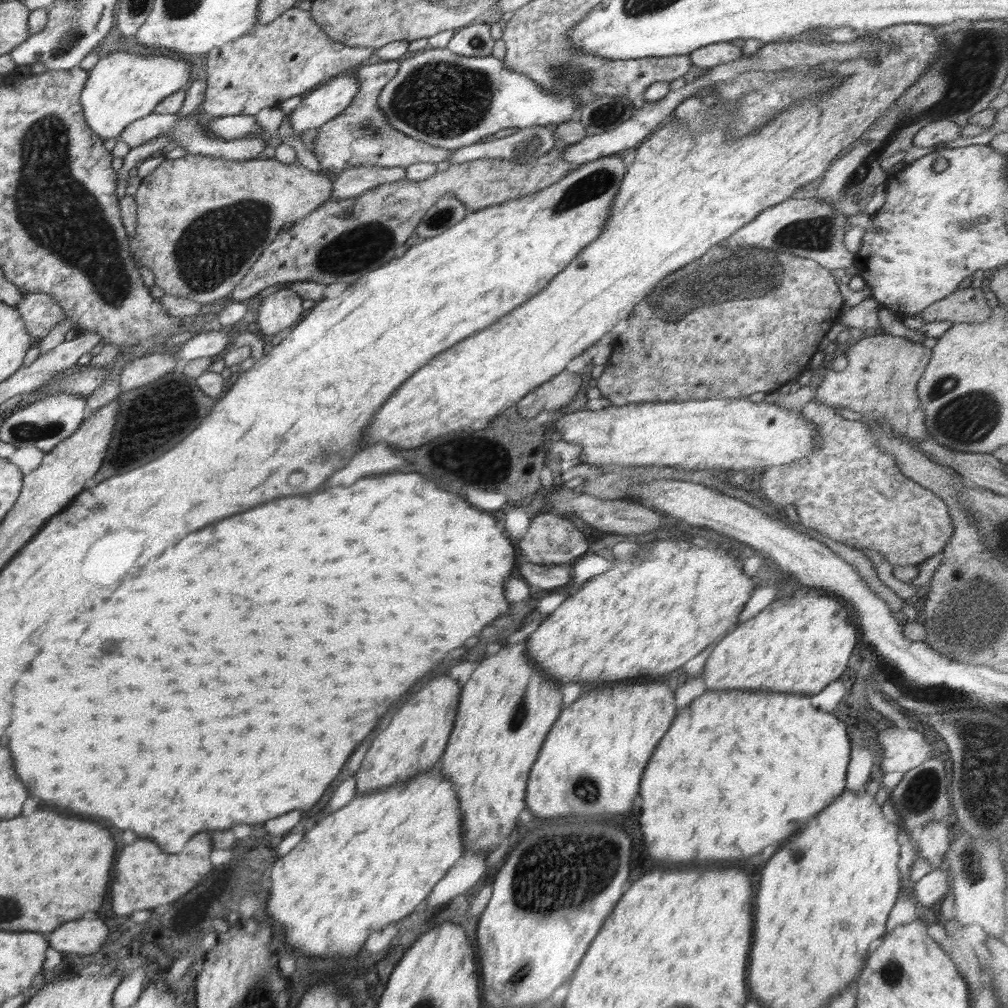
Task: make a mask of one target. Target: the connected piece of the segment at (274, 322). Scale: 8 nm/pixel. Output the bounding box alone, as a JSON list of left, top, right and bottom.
[257,288,302,334]

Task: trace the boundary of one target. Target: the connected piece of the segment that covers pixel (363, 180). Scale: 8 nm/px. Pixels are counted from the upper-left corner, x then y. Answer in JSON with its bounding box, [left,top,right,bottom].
[330,166,405,201]

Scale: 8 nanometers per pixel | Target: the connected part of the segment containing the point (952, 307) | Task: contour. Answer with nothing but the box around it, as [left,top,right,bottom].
[920,287,991,324]

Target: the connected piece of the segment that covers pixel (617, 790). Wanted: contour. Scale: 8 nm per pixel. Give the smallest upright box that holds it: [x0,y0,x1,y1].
[525,677,677,820]

